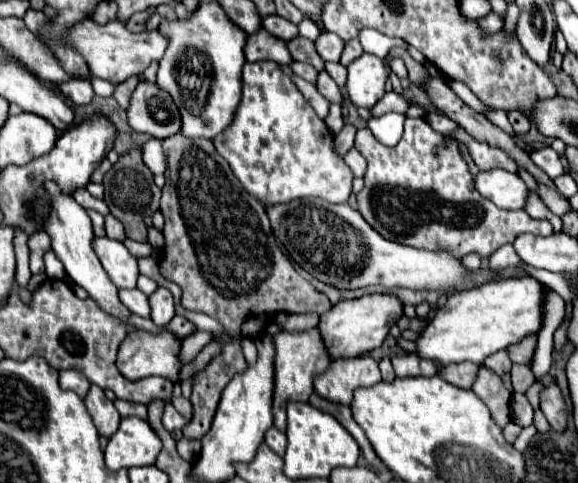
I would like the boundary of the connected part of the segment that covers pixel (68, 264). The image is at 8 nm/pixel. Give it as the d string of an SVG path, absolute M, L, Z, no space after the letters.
M45 180L43 184L47 196L49 196L49 216L45 218L45 230L51 236L51 248L55 250L55 254L59 256L59 260L65 266L65 272L71 276L71 280L79 286L83 286L89 296L111 316L117 316L121 320L125 320L127 328L131 330L133 326L129 324L129 310L117 300L117 286L109 280L109 276L105 274L105 270L101 268L101 262L97 260L97 254L93 252L91 240L93 240L93 228L91 228L91 220L85 212L85 208L81 208L73 196L65 194L57 182L53 180Z

